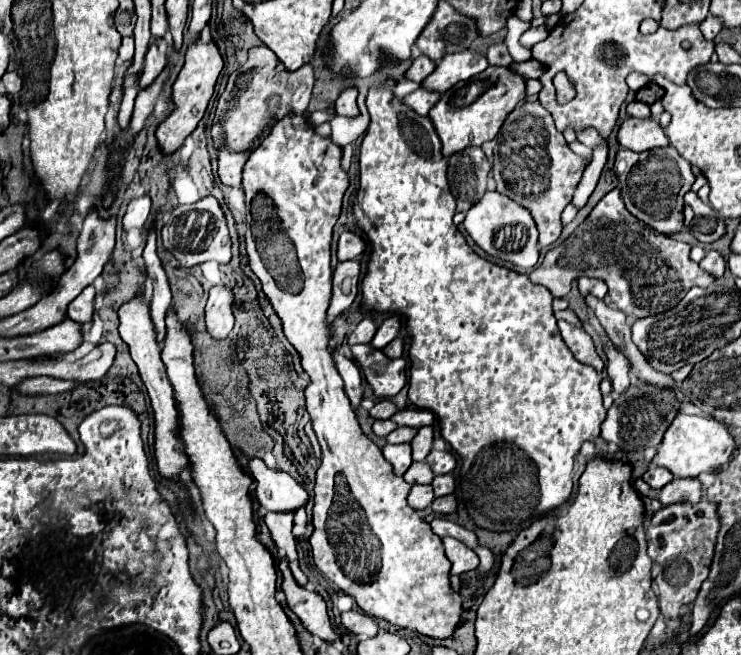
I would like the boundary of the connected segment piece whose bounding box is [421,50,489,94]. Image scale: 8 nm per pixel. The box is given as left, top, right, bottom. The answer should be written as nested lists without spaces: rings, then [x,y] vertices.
[[[465,50],[459,54],[451,54],[451,56],[445,56],[445,60],[437,64],[435,72],[427,76],[427,80],[421,86],[443,94],[449,88],[453,88],[457,82],[469,80],[471,76],[483,72],[487,66],[489,66],[487,58],[479,52]]]

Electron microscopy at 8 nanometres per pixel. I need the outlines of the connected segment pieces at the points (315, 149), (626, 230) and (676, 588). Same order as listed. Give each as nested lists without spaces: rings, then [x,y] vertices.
[[[287,114],[281,118],[271,132],[261,140],[261,144],[249,154],[249,160],[243,168],[243,188],[247,196],[247,206],[259,194],[267,198],[269,204],[275,204],[275,212],[279,212],[279,220],[283,220],[283,228],[291,236],[299,266],[303,272],[303,288],[299,292],[287,292],[287,288],[279,288],[271,274],[267,272],[259,250],[255,248],[255,240],[251,232],[247,234],[247,254],[249,266],[255,276],[261,280],[263,292],[269,298],[275,314],[283,322],[283,332],[291,346],[301,356],[301,366],[309,374],[309,386],[305,388],[307,396],[307,412],[311,414],[313,428],[317,432],[323,460],[317,470],[315,480],[315,506],[313,506],[313,526],[315,532],[311,534],[311,550],[315,566],[335,582],[345,594],[353,596],[369,616],[383,618],[399,628],[409,628],[429,638],[449,638],[455,634],[461,614],[463,602],[459,608],[459,598],[451,588],[449,570],[451,562],[443,552],[443,542],[437,534],[433,534],[429,522],[425,522],[417,510],[407,504],[407,494],[411,486],[393,474],[391,464],[383,458],[381,448],[363,434],[355,412],[351,408],[351,400],[345,394],[343,380],[337,372],[335,360],[331,356],[331,324],[327,320],[327,308],[331,300],[331,284],[333,284],[333,270],[331,270],[331,238],[333,226],[341,214],[343,194],[349,188],[349,174],[341,166],[343,148],[333,144],[331,136],[319,136],[315,126],[309,124],[307,114]]]
[[[613,190],[593,208],[589,218],[585,220],[585,224],[581,224],[565,242],[561,242],[559,246],[551,248],[545,254],[541,266],[529,274],[529,280],[533,284],[541,284],[541,286],[549,288],[549,292],[555,298],[563,298],[569,294],[573,280],[577,280],[581,276],[601,278],[609,286],[609,296],[619,310],[623,310],[627,316],[633,316],[633,318],[645,318],[645,316],[663,314],[669,308],[673,308],[687,294],[689,288],[693,288],[693,286],[707,288],[709,284],[715,282],[715,276],[701,270],[699,264],[691,262],[689,248],[691,248],[689,244],[679,242],[673,236],[659,234],[653,228],[649,228],[647,224],[639,222],[631,212],[627,212],[619,190]]]
[[[701,500],[699,504],[681,502],[661,506],[649,522],[649,546],[653,548],[653,562],[657,566],[657,592],[659,608],[667,620],[677,618],[683,604],[689,604],[697,598],[697,592],[707,580],[711,570],[711,560],[715,554],[715,542],[721,528],[721,518],[717,504],[711,500]]]

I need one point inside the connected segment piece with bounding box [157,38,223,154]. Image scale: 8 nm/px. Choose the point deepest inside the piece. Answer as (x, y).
(194, 86)

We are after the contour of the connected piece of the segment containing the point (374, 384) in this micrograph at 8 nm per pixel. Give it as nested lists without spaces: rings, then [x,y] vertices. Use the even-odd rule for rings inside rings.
[[[357,344],[351,350],[377,398],[393,398],[407,384],[405,358],[391,360],[371,344]]]

